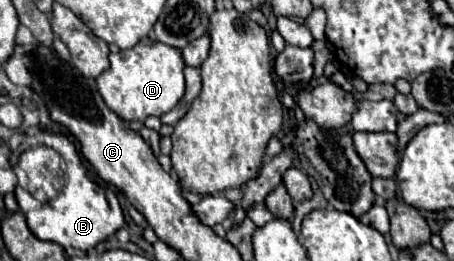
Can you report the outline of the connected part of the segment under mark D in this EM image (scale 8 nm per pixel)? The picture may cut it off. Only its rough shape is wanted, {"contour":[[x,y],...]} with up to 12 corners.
{"contour":[[146,37],[96,79],[124,121],[162,117],[184,95],[178,49]]}

